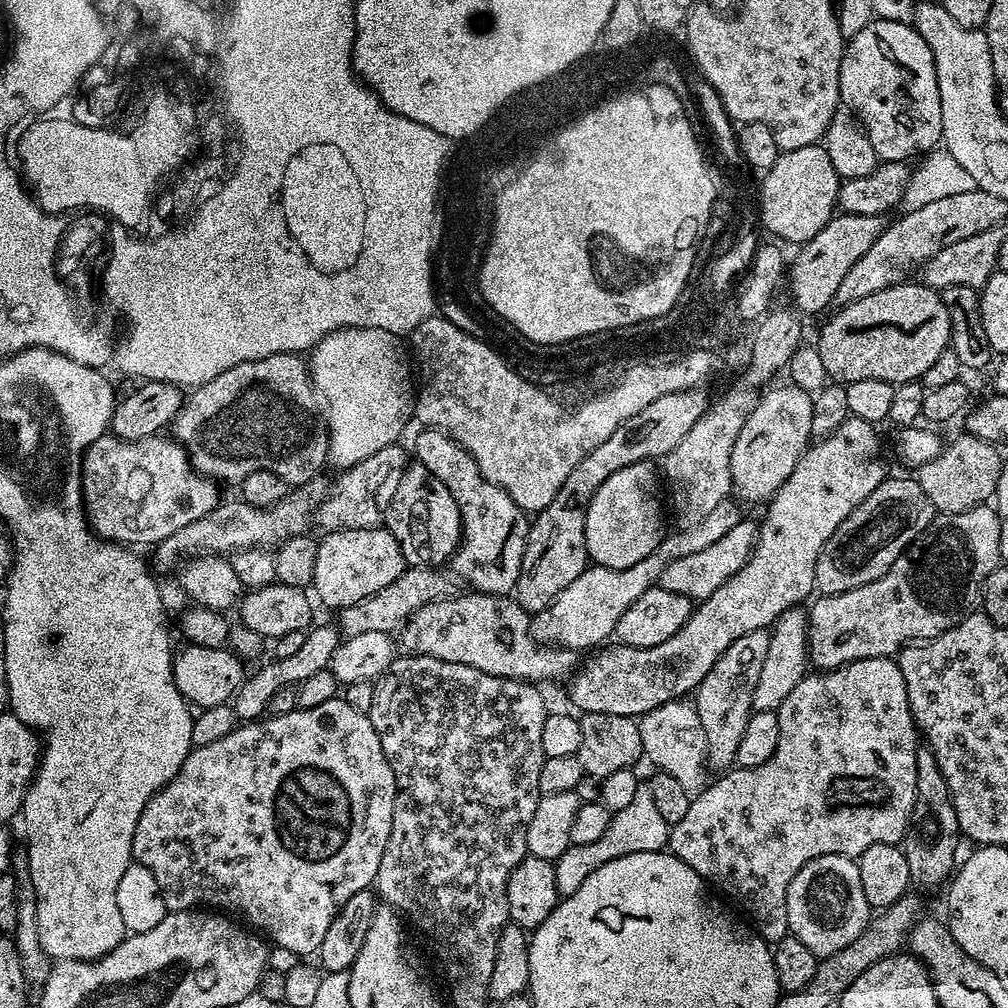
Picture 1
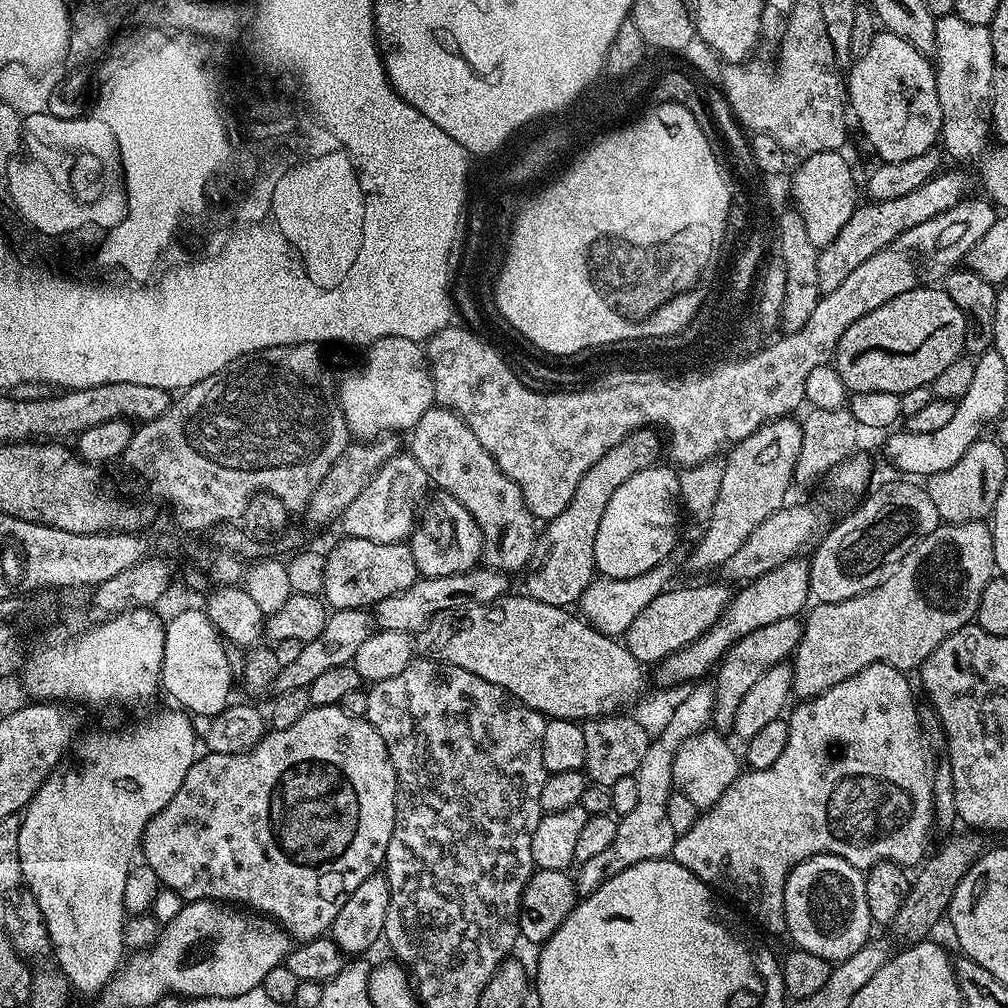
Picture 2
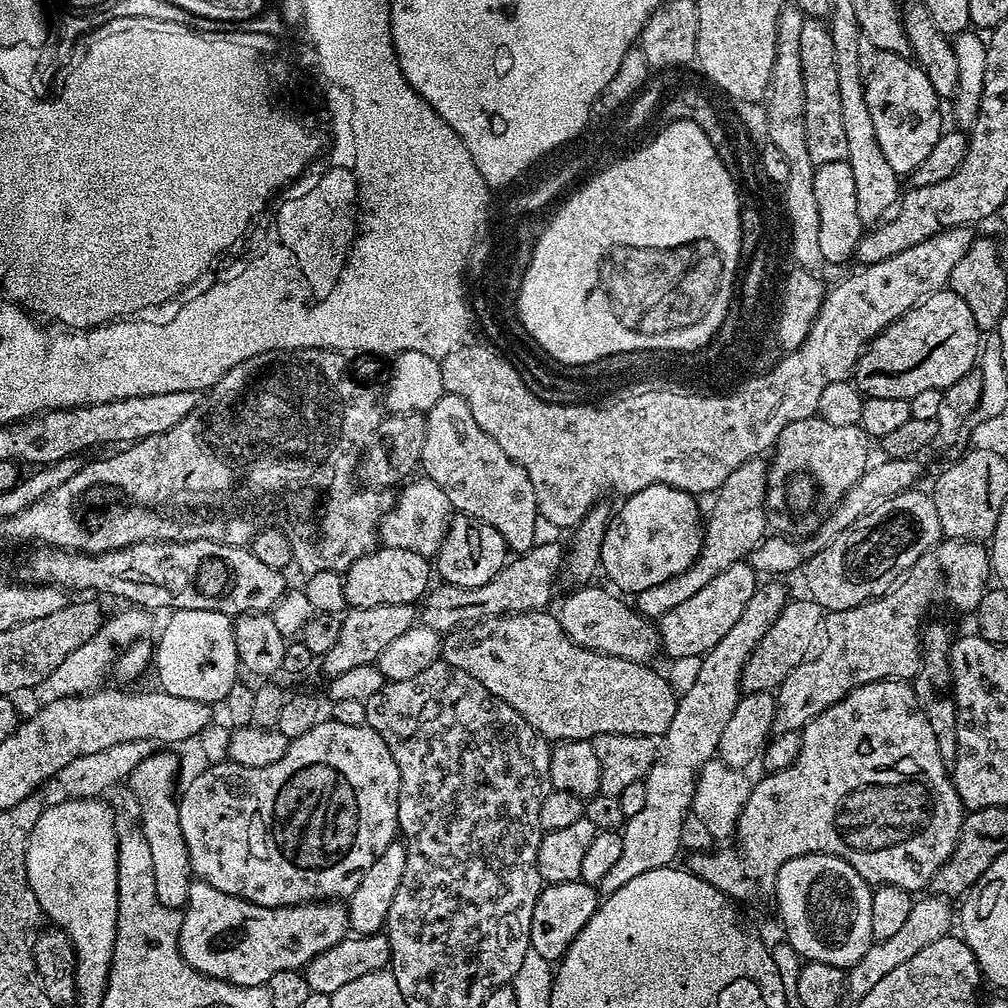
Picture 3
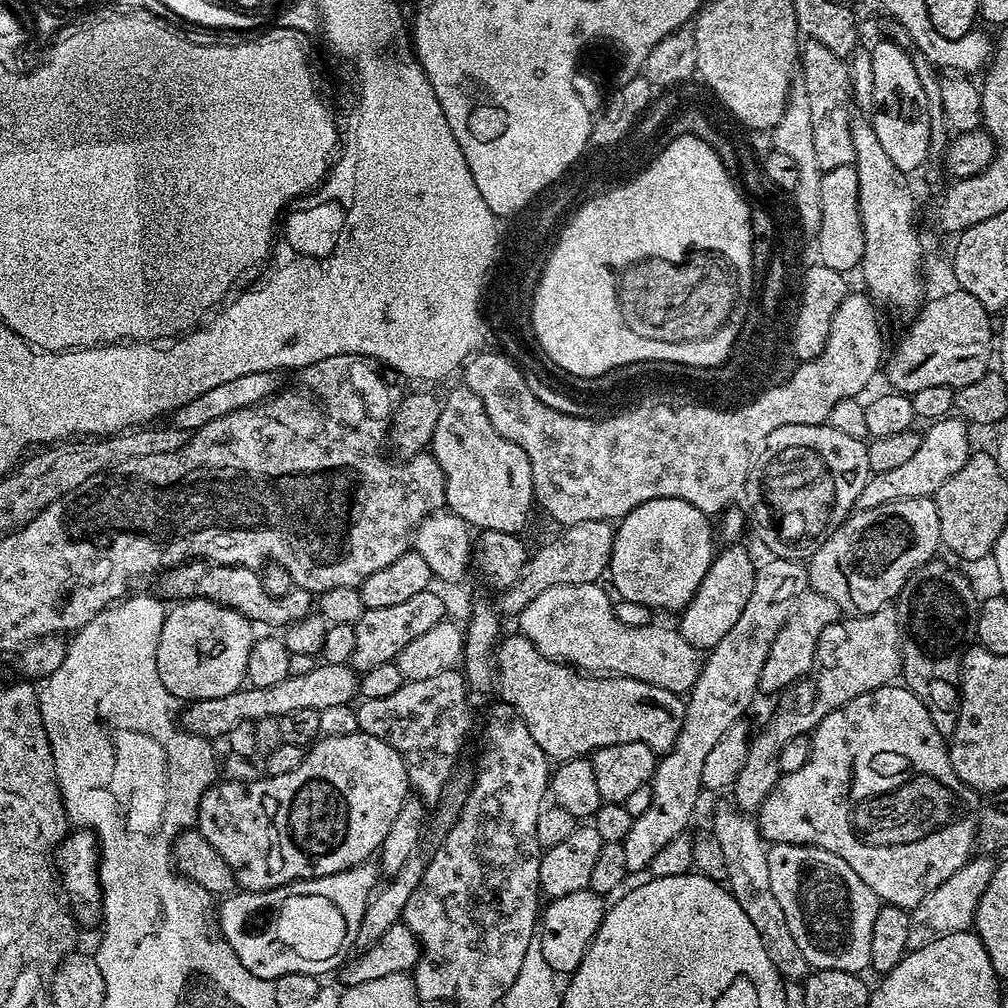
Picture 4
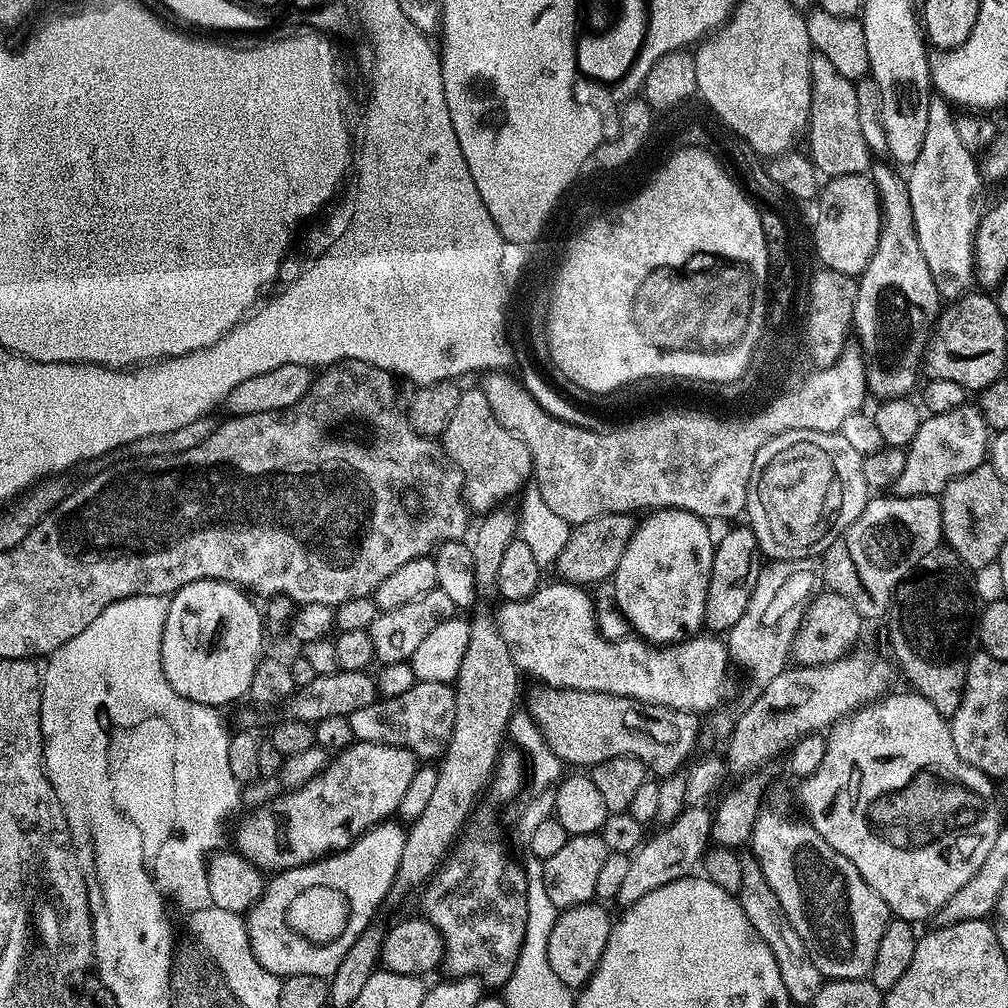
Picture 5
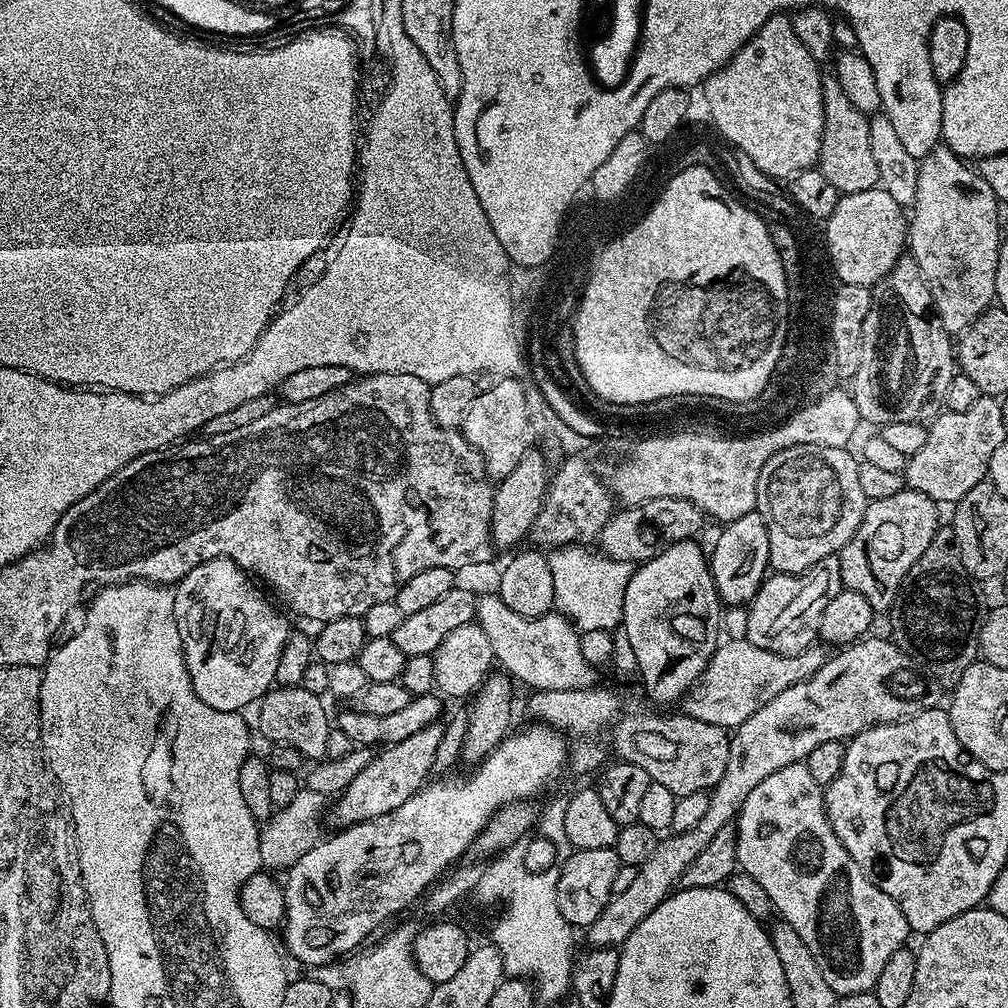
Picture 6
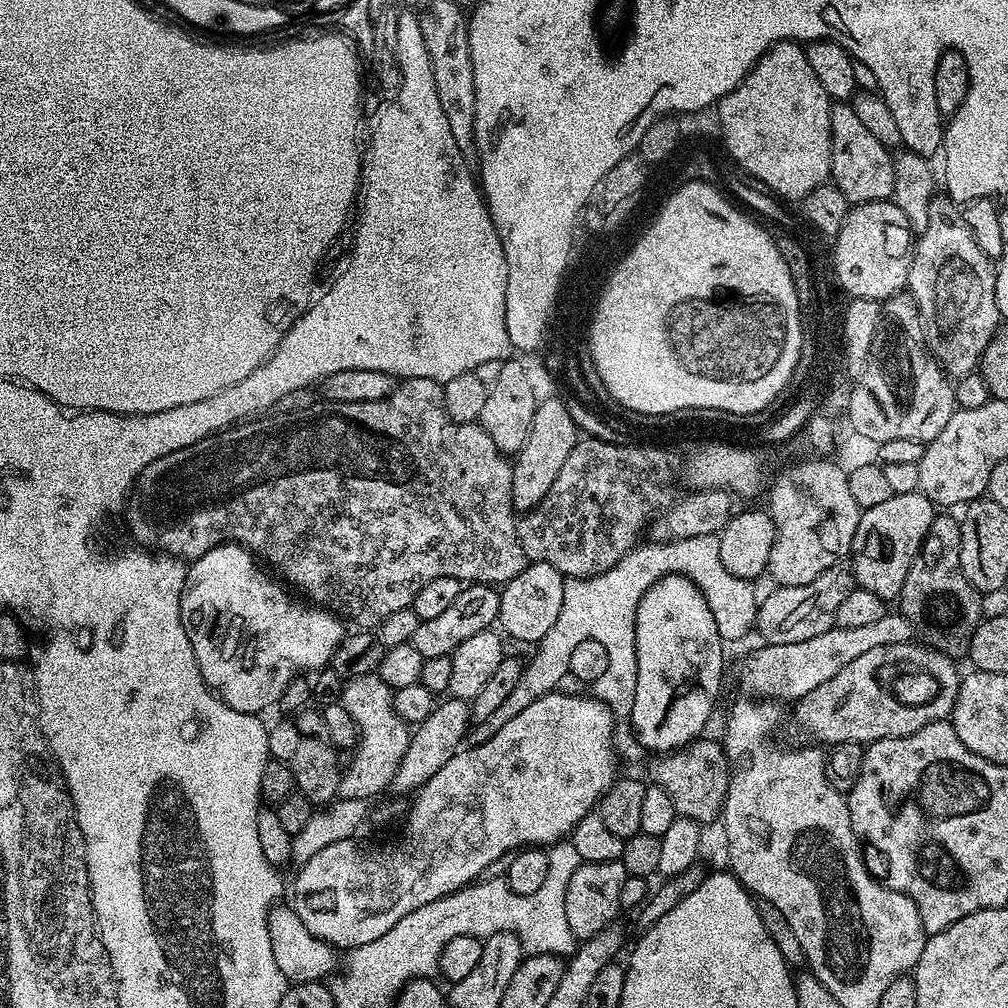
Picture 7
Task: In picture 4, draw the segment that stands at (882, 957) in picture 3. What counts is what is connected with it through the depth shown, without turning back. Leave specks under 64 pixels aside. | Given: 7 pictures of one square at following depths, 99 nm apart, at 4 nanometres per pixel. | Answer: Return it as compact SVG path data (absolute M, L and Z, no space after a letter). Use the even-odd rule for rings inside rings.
M973 855L968 863L963 864L954 874L950 874L950 878L946 878L946 882L938 886L938 890L930 890L930 894L926 894L926 898L922 898L922 902L918 902L918 906L911 909L909 949L920 948L923 944L934 942L946 934L969 931L976 919L978 902L986 886L990 886L990 878L996 866L997 861L991 855Z

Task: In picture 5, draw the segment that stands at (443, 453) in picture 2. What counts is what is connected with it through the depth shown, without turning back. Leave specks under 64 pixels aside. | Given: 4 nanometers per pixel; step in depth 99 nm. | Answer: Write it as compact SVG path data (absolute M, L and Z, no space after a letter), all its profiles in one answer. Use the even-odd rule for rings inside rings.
M479 387L472 388L469 392L468 389L461 391L458 407L450 418L450 426L446 426L442 443L448 456L464 473L464 499L468 501L468 507L473 513L487 514L507 505L508 499L515 492L523 493L526 485L533 479L532 452L526 442L522 442L513 432L500 425L498 418L494 416L494 410L490 408L490 402L486 400L486 394Z

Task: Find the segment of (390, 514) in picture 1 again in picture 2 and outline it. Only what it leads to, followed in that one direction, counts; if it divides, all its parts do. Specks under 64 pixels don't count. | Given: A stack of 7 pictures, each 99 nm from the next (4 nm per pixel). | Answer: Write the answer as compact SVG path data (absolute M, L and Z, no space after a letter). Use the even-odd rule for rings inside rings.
M437 491L423 501L416 527L412 529L410 547L414 554L416 571L421 577L445 576L471 572L481 563L484 554L484 534L478 522L449 492Z

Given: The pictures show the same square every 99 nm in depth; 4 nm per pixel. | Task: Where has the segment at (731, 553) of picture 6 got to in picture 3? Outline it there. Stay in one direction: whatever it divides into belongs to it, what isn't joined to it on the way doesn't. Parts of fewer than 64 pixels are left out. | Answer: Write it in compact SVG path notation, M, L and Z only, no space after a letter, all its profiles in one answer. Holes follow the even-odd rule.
M741 562L722 570L718 578L710 578L694 598L686 598L686 602L674 606L658 621L658 644L668 656L673 656L676 660L688 660L691 656L695 658L703 657L722 638L734 627L734 622L746 610L746 602L754 594L758 583L758 574L752 569L752 565L747 562Z

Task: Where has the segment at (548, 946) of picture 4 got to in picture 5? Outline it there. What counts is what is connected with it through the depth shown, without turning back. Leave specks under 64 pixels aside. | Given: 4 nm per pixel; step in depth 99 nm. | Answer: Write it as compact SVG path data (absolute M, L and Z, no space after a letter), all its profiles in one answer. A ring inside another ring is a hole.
M589 902L579 904L573 908L563 909L554 922L551 931L548 957L551 969L558 974L558 982L567 988L579 990L588 983L594 974L602 954L606 950L606 942L612 933L613 917L608 917L608 912L603 903Z

